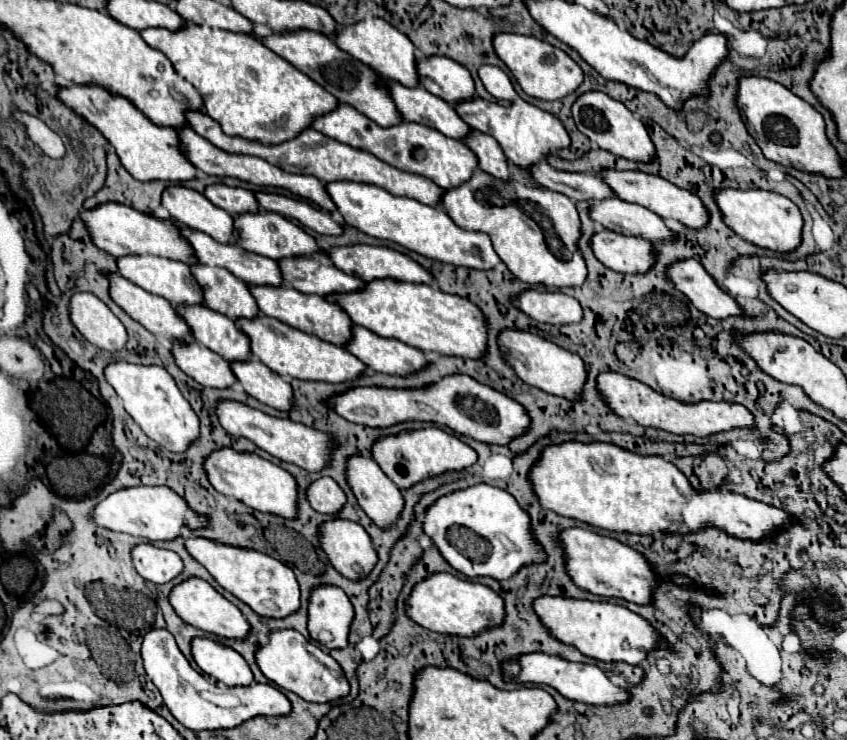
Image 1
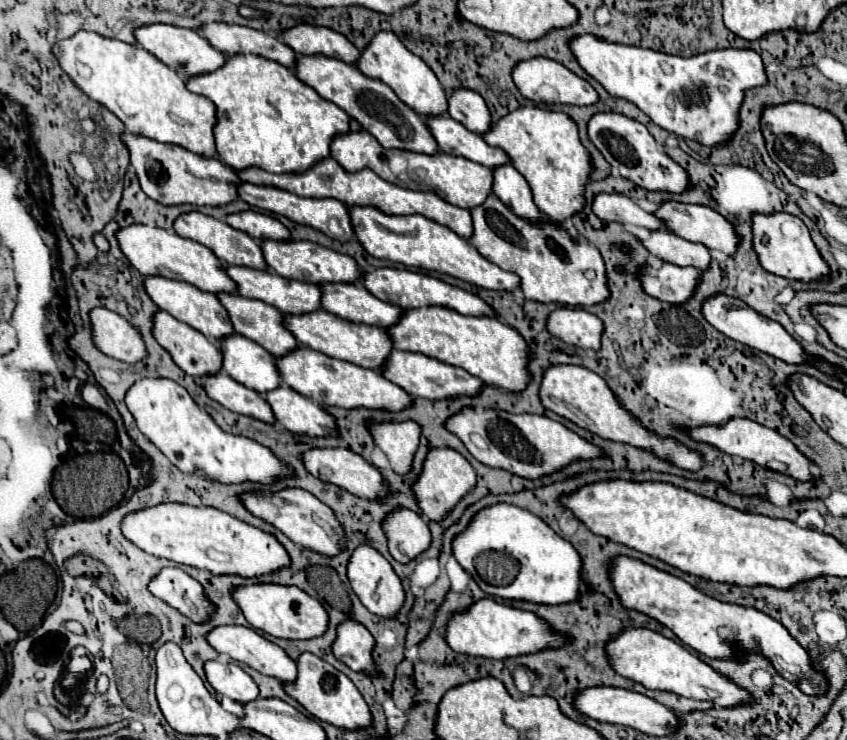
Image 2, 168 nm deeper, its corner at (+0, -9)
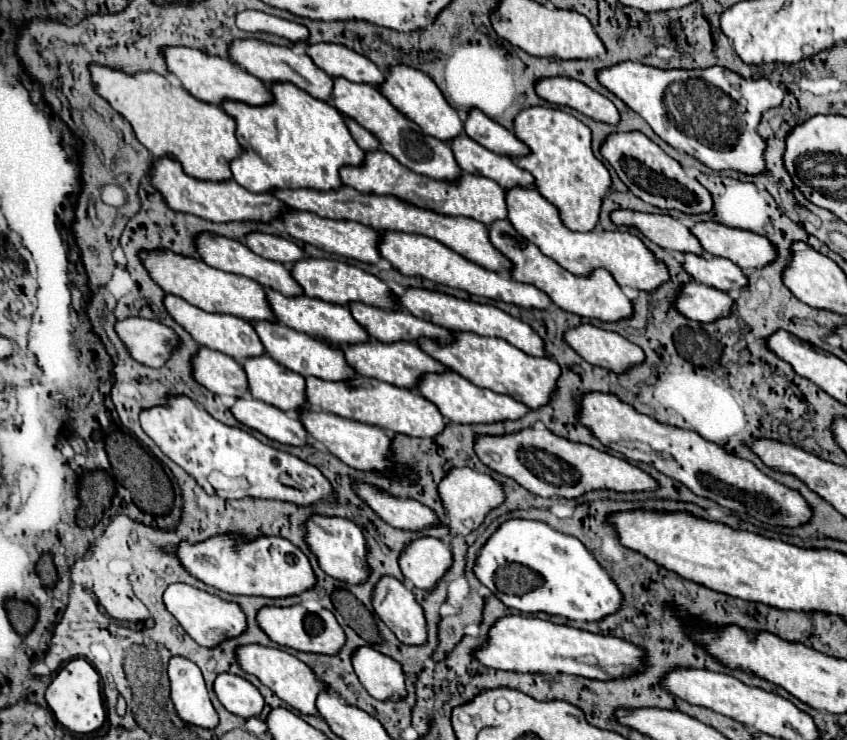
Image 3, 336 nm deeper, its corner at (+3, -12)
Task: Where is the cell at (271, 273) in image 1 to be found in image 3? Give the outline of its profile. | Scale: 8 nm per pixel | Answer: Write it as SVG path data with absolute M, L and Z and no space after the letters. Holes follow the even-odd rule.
M272 288L266 290L266 300L276 316L278 322L304 332L308 336L316 336L316 338L326 338L326 342L336 344L336 346L344 346L344 344L358 344L358 342L366 342L370 340L370 336L366 336L366 330L352 318L350 310L346 306L340 304L332 304L320 298L310 298L310 296L284 296Z

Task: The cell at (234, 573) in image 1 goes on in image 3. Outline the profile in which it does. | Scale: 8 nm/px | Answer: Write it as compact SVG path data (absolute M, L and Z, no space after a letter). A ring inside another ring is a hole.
M302 604L262 606L256 614L256 622L270 640L274 640L280 646L288 646L288 648L294 648L294 650L300 650L300 652L336 654L346 640L340 624L336 622L336 618L330 610L320 610L316 614L310 614Z

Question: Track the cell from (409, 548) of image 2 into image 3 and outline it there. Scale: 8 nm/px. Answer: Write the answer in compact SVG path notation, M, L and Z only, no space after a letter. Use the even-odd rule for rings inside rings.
M422 536L406 544L398 558L400 570L416 588L432 590L442 574L452 564L452 554L444 542L432 536Z

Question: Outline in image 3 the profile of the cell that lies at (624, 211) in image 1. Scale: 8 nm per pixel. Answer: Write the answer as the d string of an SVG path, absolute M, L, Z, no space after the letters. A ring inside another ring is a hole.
M684 254L684 262L682 262L682 268L696 280L696 282L702 282L706 286L714 286L718 290L724 290L724 292L738 292L738 288L746 286L746 276L744 272L730 260L726 258L718 258L718 256L710 256L706 258L704 254Z

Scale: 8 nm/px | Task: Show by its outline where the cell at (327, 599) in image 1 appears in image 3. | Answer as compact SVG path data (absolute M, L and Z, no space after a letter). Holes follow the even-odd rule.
M360 646L352 652L352 666L362 686L376 700L388 700L394 692L400 696L404 690L404 672L398 662L380 654L372 646Z

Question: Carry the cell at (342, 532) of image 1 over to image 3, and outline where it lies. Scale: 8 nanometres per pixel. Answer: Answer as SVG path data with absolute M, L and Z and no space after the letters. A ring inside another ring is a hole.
M382 576L372 592L372 608L374 614L396 634L396 638L404 644L424 644L426 642L426 622L422 614L422 606L414 600L414 594L394 576Z

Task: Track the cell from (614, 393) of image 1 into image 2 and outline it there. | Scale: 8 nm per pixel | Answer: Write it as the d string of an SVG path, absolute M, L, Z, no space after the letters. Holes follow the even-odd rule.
M731 419L729 423L725 423L721 427L697 427L697 429L691 429L691 437L695 441L715 445L719 451L723 451L727 455L753 461L753 463L757 463L761 467L767 467L771 471L789 475L789 477L793 477L797 481L815 481L817 479L809 471L811 461L789 439L785 439L777 431L773 431L769 427L763 427L763 425L759 425L759 423L751 421L751 419Z

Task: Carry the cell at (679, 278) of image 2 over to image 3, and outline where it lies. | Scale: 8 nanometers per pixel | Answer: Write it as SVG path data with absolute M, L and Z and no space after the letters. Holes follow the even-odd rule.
M690 280L682 284L676 300L672 300L674 308L690 320L698 322L714 322L720 316L726 316L732 306L732 296L718 288L700 284Z

